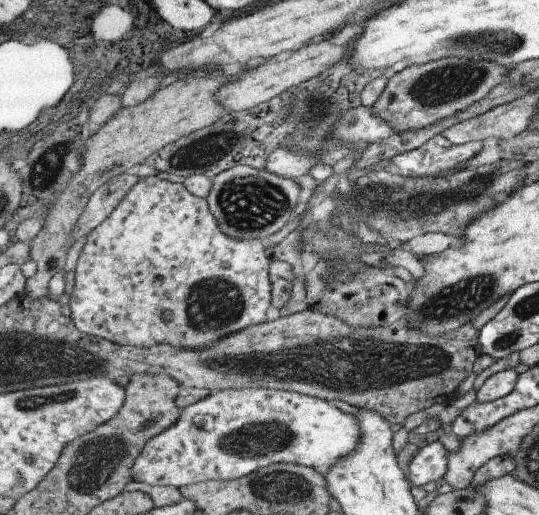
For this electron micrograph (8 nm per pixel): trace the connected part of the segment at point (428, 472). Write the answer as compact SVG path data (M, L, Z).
M436 440L432 443L425 443L421 449L412 455L412 461L408 470L410 481L413 485L426 485L426 483L444 482L444 477L449 472L451 452L442 443Z

